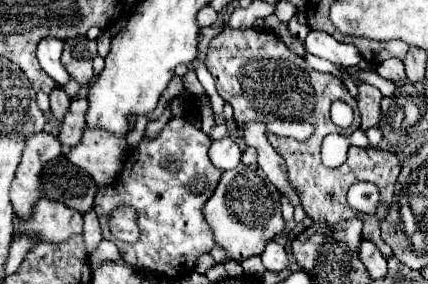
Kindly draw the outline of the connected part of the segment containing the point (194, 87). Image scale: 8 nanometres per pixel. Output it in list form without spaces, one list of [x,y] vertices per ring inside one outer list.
[[[190,69],[184,77],[184,89],[188,89],[190,93],[194,93],[194,95],[200,95],[200,93],[204,93],[204,89],[202,89],[202,85],[200,85],[200,81],[196,79],[196,73],[194,73],[194,69]]]

